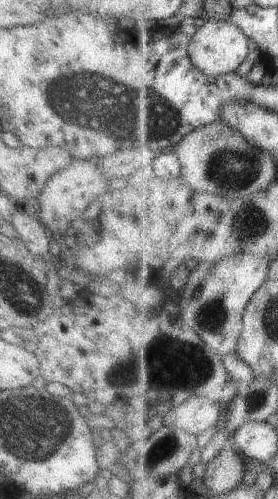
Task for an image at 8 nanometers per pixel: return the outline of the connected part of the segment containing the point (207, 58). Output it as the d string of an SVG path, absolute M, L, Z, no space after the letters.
M208 20L192 37L190 44L191 62L209 77L223 77L223 75L237 72L238 68L246 62L247 55L254 46L242 28L228 20Z

